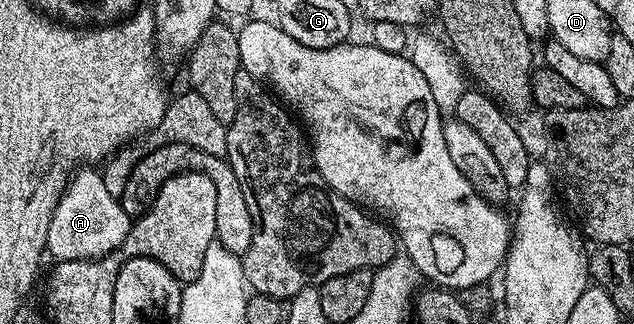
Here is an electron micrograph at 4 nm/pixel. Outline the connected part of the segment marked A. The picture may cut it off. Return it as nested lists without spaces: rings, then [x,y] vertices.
[[[81,166],[75,169],[50,218],[46,252],[49,257],[53,256],[53,261],[98,260],[106,253],[113,252],[132,228],[132,220],[126,210],[122,210],[119,199],[106,191],[103,175],[92,168],[95,167]]]

